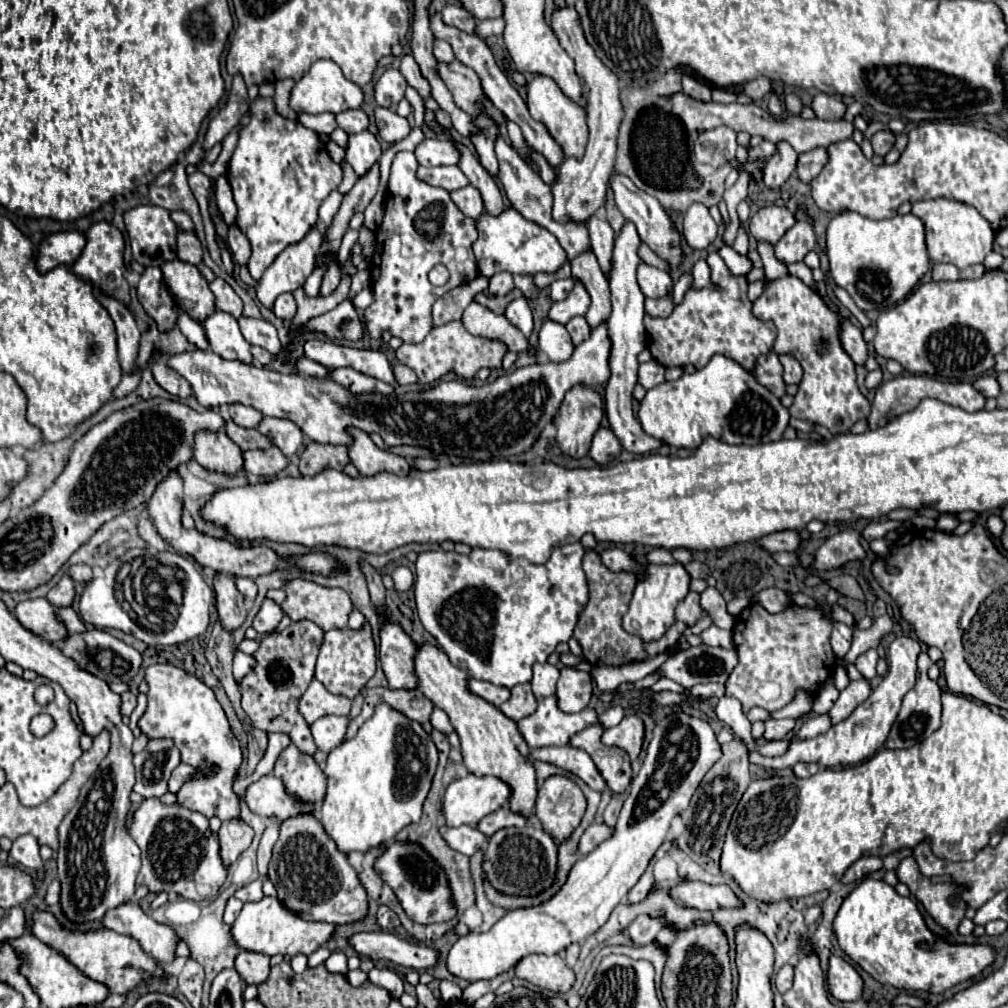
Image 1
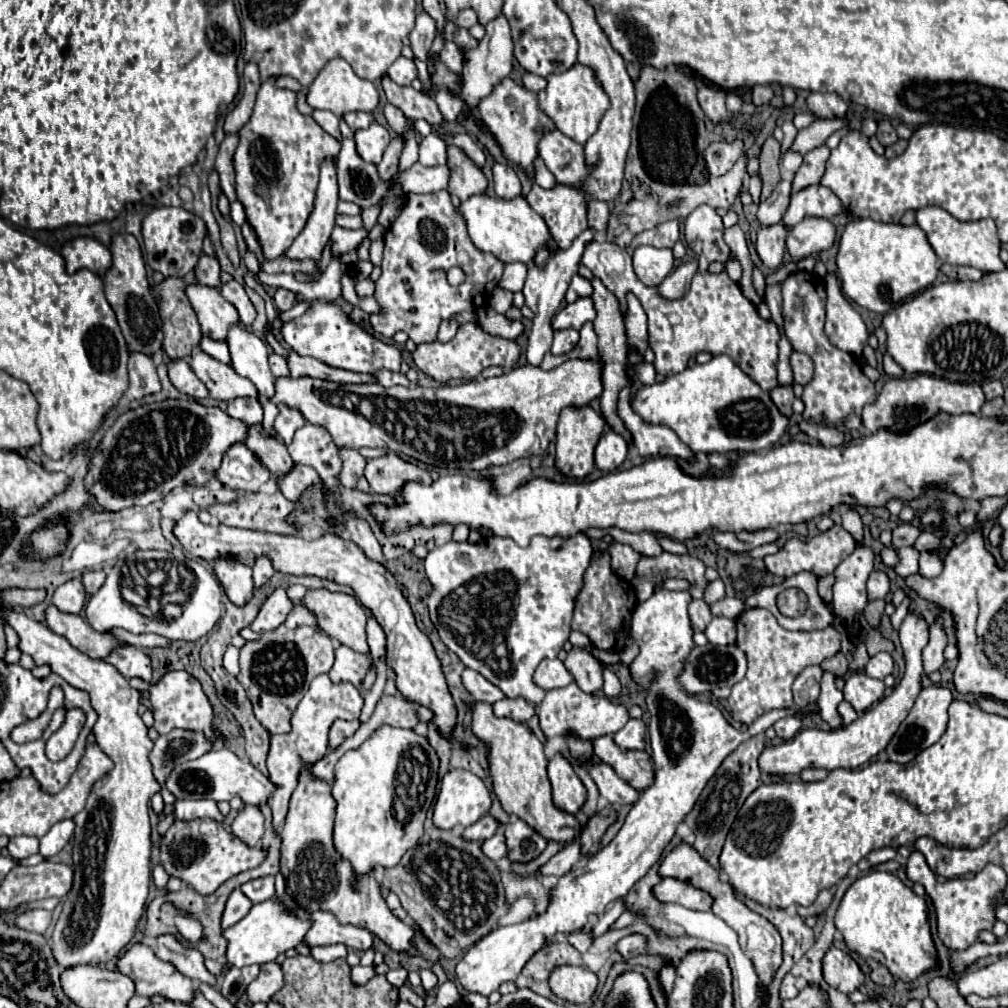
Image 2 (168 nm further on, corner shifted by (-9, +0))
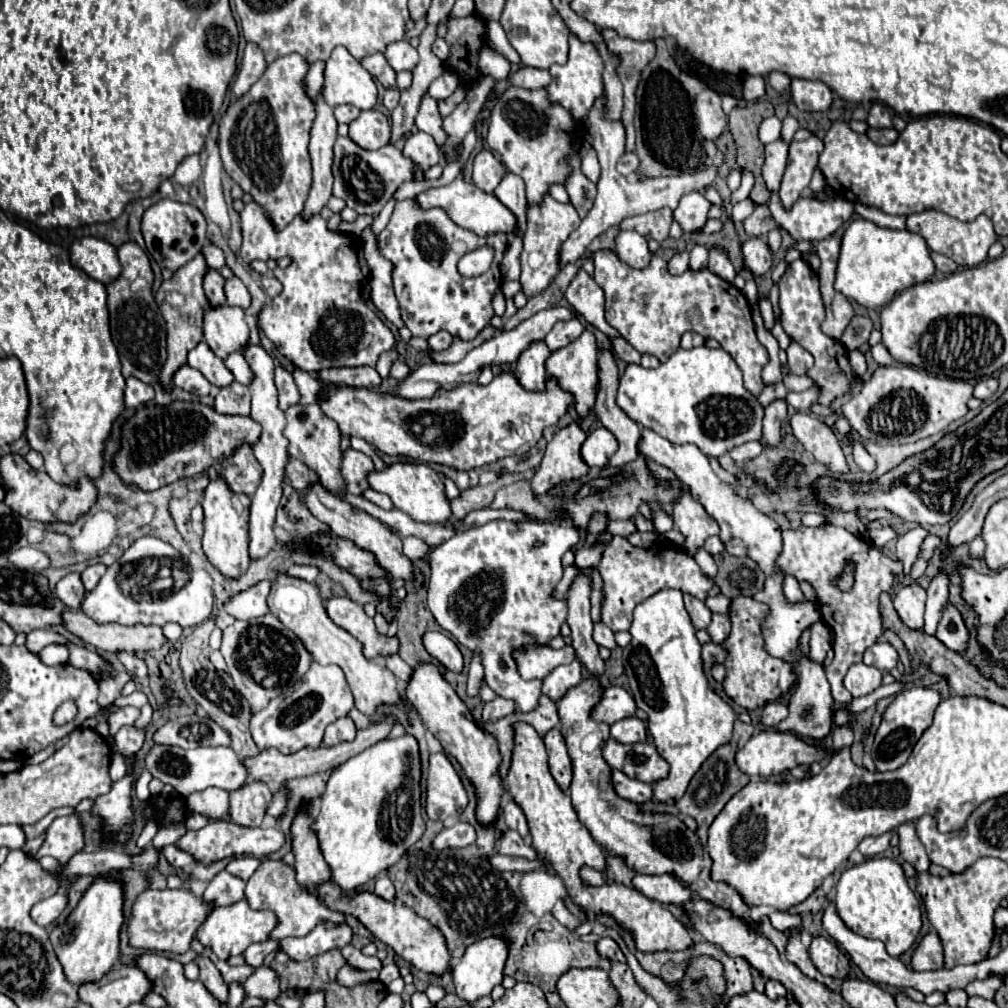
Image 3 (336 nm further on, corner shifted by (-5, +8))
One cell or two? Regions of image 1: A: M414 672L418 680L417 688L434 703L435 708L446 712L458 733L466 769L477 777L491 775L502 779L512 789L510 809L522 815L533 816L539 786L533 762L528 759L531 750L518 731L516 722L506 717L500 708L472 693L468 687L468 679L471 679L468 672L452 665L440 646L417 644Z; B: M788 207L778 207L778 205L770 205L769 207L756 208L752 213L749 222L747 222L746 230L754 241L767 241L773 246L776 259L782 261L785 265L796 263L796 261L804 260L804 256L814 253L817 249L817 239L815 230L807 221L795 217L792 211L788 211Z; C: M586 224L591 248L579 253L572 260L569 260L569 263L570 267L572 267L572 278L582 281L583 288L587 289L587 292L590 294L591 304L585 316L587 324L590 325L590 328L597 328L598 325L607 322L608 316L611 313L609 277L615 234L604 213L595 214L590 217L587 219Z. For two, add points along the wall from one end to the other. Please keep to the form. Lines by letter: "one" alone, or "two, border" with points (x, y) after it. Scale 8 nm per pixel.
A: one
B: two, border (798, 218), (786, 232), (772, 245)
C: two, border (591, 247), (601, 272), (608, 280)

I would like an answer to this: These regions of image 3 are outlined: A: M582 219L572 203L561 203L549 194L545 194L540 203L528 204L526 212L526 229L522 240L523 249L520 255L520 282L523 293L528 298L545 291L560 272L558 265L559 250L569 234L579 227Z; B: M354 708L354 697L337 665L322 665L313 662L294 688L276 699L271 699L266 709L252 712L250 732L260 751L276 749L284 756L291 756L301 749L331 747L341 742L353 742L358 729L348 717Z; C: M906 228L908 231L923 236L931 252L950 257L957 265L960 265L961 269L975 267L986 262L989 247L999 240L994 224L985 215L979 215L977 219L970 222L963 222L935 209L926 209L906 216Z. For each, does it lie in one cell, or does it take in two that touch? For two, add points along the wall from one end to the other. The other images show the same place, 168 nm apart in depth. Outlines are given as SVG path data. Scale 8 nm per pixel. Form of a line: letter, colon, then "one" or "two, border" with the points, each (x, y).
A: one
B: two, border (347, 716), (339, 716), (324, 729), (321, 741), (323, 744)
C: one

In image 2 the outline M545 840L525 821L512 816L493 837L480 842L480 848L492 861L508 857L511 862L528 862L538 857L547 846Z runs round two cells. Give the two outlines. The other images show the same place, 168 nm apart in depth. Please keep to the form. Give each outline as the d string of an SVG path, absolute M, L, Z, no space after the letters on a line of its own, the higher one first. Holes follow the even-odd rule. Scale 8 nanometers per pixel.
M512 816L502 828L508 848L508 858L513 863L532 861L547 846L547 840L518 817Z
M503 828L498 830L493 837L480 842L480 848L492 861L499 861L504 857L508 857L508 848Z

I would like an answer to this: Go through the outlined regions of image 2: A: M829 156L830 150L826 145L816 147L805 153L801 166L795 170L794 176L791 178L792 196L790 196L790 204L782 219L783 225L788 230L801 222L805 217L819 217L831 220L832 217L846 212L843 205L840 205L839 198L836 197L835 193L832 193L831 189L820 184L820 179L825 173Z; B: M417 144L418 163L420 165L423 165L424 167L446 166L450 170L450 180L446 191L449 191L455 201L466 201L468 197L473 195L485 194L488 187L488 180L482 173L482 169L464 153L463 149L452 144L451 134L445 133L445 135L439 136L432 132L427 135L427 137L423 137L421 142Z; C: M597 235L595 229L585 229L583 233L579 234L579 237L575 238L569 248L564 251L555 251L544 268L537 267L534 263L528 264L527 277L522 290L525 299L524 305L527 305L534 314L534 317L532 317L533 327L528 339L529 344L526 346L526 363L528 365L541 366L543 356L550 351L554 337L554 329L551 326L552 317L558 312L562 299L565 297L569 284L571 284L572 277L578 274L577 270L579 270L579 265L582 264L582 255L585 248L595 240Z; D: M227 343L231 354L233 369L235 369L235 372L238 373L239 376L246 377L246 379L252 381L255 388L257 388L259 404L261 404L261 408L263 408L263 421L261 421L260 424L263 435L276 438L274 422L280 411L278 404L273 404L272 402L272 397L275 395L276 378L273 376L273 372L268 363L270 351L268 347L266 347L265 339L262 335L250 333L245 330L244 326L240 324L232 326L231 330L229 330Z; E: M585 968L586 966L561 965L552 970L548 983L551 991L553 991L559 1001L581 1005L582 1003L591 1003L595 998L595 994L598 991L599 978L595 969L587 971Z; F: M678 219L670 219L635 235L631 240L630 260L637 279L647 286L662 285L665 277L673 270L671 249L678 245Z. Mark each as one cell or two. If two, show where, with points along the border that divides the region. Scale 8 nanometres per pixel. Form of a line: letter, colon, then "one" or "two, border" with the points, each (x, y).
A: two, border (819, 184), (810, 184), (792, 194)
B: two, border (441, 136), (446, 144), (446, 165)
C: one
D: one
E: one
F: two, border (631, 249), (639, 244), (670, 249)

